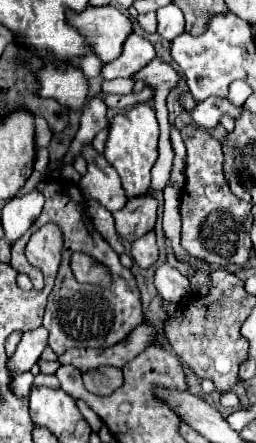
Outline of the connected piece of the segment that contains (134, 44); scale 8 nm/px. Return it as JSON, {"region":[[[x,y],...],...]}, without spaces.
{"region":[[[132,34],[124,44],[126,46],[124,46],[120,58],[116,58],[114,62],[104,66],[102,80],[134,78],[156,56],[154,46],[138,34]]]}

